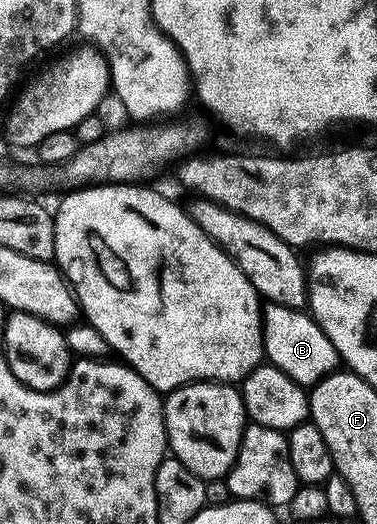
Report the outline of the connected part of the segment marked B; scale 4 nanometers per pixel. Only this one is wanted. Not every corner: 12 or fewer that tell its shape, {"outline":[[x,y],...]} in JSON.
{"outline":[[267,302],[262,350],[301,387],[339,370],[305,310]]}

